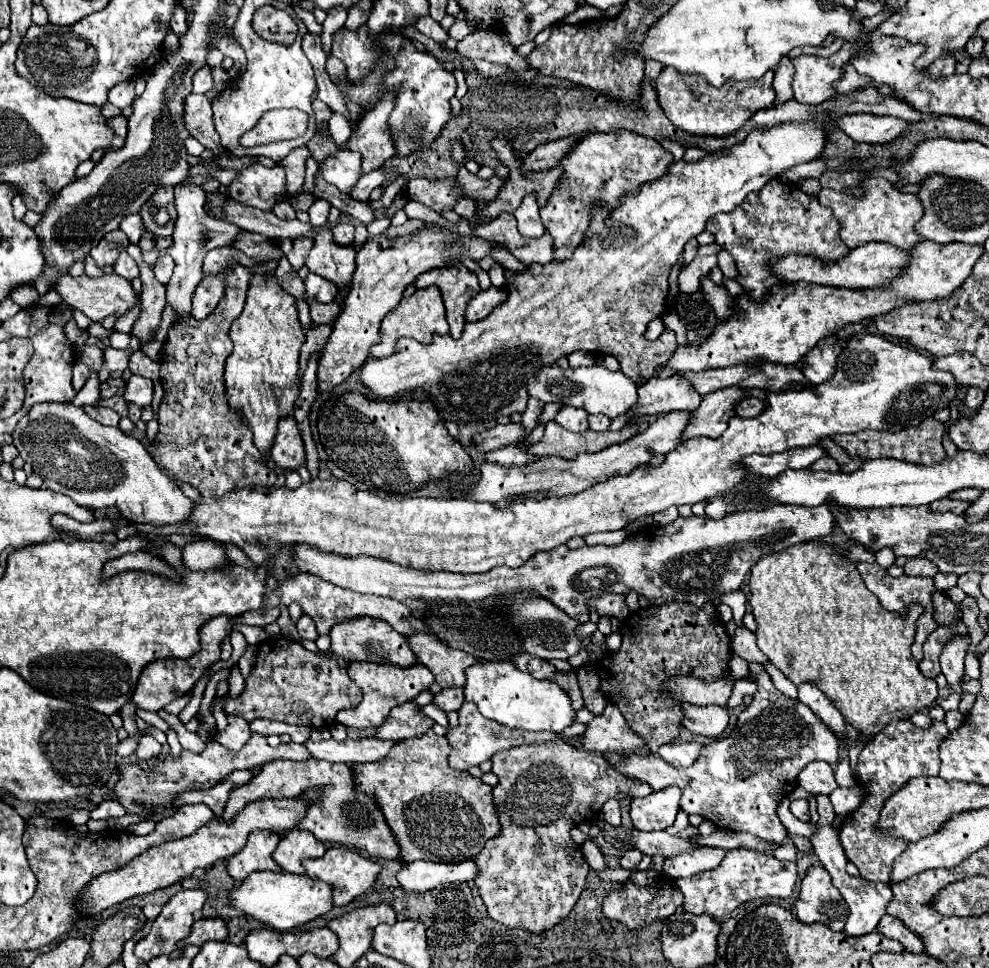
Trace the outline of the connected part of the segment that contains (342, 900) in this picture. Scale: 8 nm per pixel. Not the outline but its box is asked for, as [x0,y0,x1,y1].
[302,847,380,907]

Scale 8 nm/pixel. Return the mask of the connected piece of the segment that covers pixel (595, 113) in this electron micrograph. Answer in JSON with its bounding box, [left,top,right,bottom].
[384,75,758,179]

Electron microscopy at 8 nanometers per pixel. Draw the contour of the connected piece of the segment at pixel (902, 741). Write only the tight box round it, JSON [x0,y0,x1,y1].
[840,719,948,883]

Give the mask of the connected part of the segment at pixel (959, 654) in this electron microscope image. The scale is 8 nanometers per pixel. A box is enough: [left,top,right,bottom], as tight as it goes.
[940,635,970,691]

